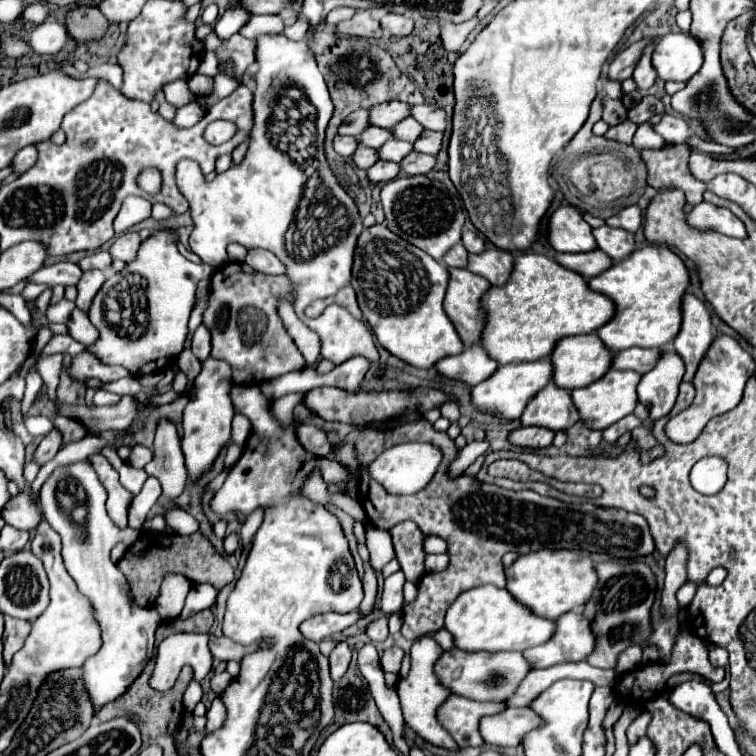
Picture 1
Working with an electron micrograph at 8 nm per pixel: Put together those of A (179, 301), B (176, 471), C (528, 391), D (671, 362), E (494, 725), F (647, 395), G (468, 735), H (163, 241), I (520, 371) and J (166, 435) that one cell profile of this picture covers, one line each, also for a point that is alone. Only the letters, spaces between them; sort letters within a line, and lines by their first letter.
A H
B J
C I
D F
E
G

